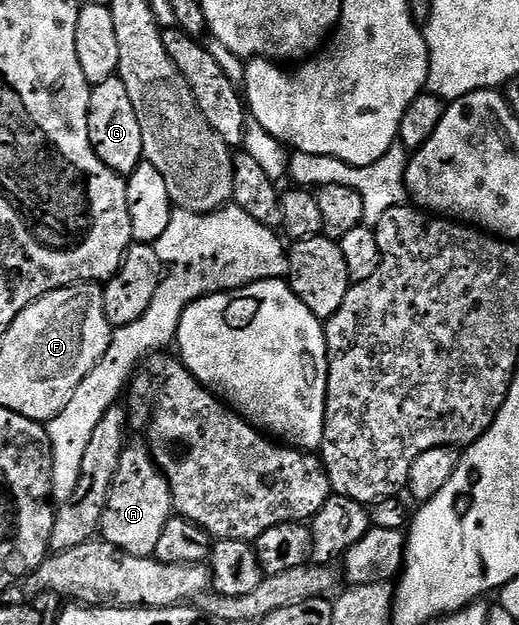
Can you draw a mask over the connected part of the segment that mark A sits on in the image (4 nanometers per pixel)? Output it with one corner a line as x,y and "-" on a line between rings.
130,443
119,458
119,470
115,470
115,482
103,510
99,529
100,539
111,546
136,556
153,556
163,526
175,515
173,495
167,478
153,460
153,454
144,443

